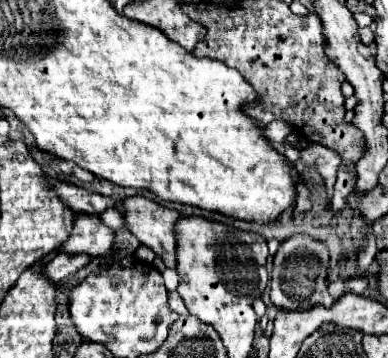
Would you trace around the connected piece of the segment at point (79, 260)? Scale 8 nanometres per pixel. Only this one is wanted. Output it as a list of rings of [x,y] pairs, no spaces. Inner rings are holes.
[[[57,254],[51,262],[43,264],[43,276],[49,278],[51,282],[59,282],[71,274],[75,274],[81,266],[85,266],[89,260],[93,260],[91,256],[61,256]]]

